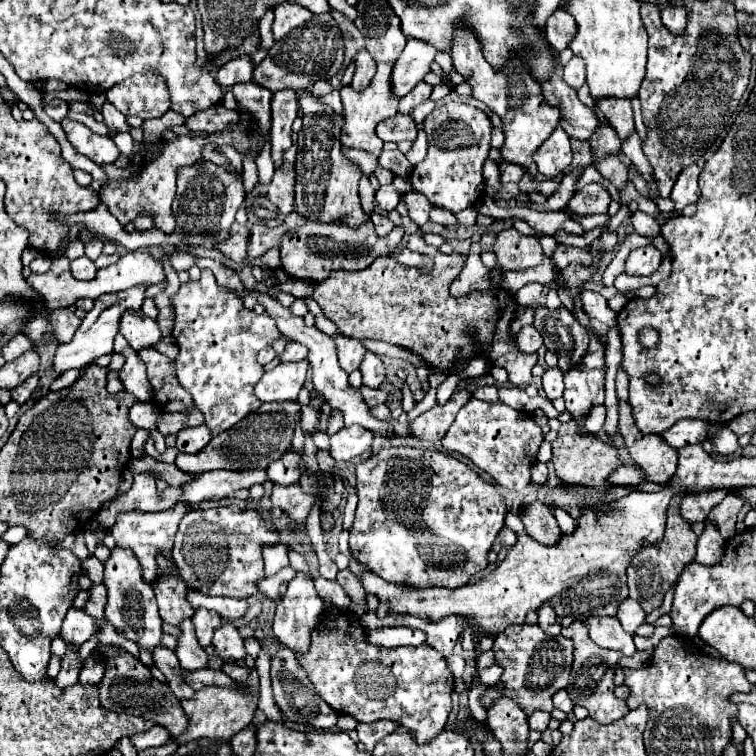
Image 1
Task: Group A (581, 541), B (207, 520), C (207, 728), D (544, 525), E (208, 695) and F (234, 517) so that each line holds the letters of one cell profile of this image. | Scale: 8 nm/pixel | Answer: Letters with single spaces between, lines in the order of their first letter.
A
B F
C E
D

